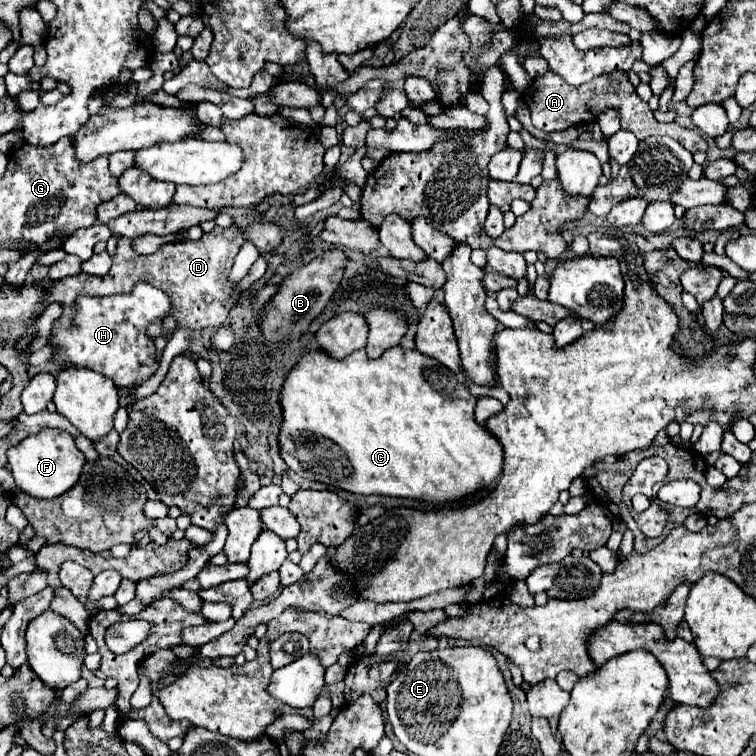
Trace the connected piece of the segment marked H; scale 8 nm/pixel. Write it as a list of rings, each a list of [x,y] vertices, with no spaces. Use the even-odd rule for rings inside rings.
[[[137,283],[133,287],[133,291],[127,295],[113,295],[113,297],[79,295],[73,305],[63,305],[63,313],[51,329],[49,345],[55,349],[51,359],[61,369],[65,369],[67,365],[93,369],[93,371],[113,379],[117,387],[129,387],[135,383],[145,383],[149,377],[153,377],[157,373],[159,361],[161,361],[161,355],[157,353],[157,347],[155,347],[155,339],[147,333],[147,329],[157,319],[163,319],[165,315],[169,315],[169,311],[171,311],[169,295],[159,291],[151,283]]]

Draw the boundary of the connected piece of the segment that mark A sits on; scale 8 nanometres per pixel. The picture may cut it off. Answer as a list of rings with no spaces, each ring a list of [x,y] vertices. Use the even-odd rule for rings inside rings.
[[[549,71],[545,75],[535,77],[533,85],[529,87],[529,91],[525,93],[523,99],[531,109],[533,125],[537,129],[543,129],[543,131],[549,131],[549,133],[593,123],[599,117],[599,113],[615,109],[621,115],[621,129],[627,129],[627,131],[635,133],[635,137],[639,137],[641,141],[651,137],[651,135],[669,135],[675,141],[679,141],[691,153],[707,151],[707,143],[697,129],[681,127],[675,121],[671,121],[671,123],[657,121],[653,117],[653,111],[649,109],[649,105],[635,93],[635,87],[629,83],[627,73],[623,73],[623,71],[611,71],[611,73],[599,75],[593,81],[589,81],[587,85],[581,85],[581,87],[569,87],[559,75]]]

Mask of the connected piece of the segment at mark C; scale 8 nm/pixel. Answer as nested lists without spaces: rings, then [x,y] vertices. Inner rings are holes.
[[[391,347],[387,349],[379,359],[371,361],[367,359],[365,351],[355,351],[347,355],[345,359],[331,359],[323,351],[313,351],[303,357],[295,365],[295,369],[287,375],[287,381],[283,383],[283,395],[281,395],[281,407],[283,407],[283,425],[279,433],[281,443],[281,457],[287,463],[291,471],[295,471],[303,479],[321,481],[325,485],[331,485],[335,489],[343,489],[355,495],[385,495],[385,497],[405,497],[405,499],[417,499],[425,501],[427,505],[443,505],[443,503],[459,503],[467,497],[477,495],[485,487],[489,487],[503,469],[503,449],[499,445],[499,439],[481,423],[475,421],[475,403],[477,399],[469,393],[465,379],[453,371],[449,371],[445,365],[437,363],[435,359],[419,353],[417,349],[401,349]]]

